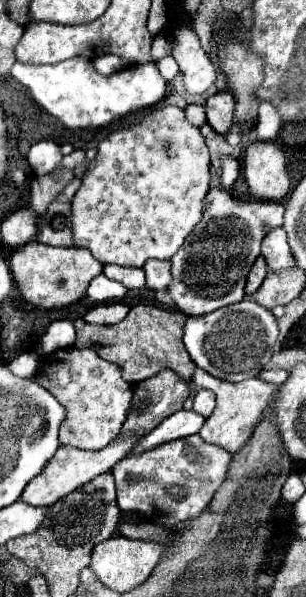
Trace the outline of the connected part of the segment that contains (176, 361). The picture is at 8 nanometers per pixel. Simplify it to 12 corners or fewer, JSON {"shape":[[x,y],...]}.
{"shape":[[135,305],[115,325],[81,323],[91,347],[139,383],[161,369],[191,381],[185,315]]}

